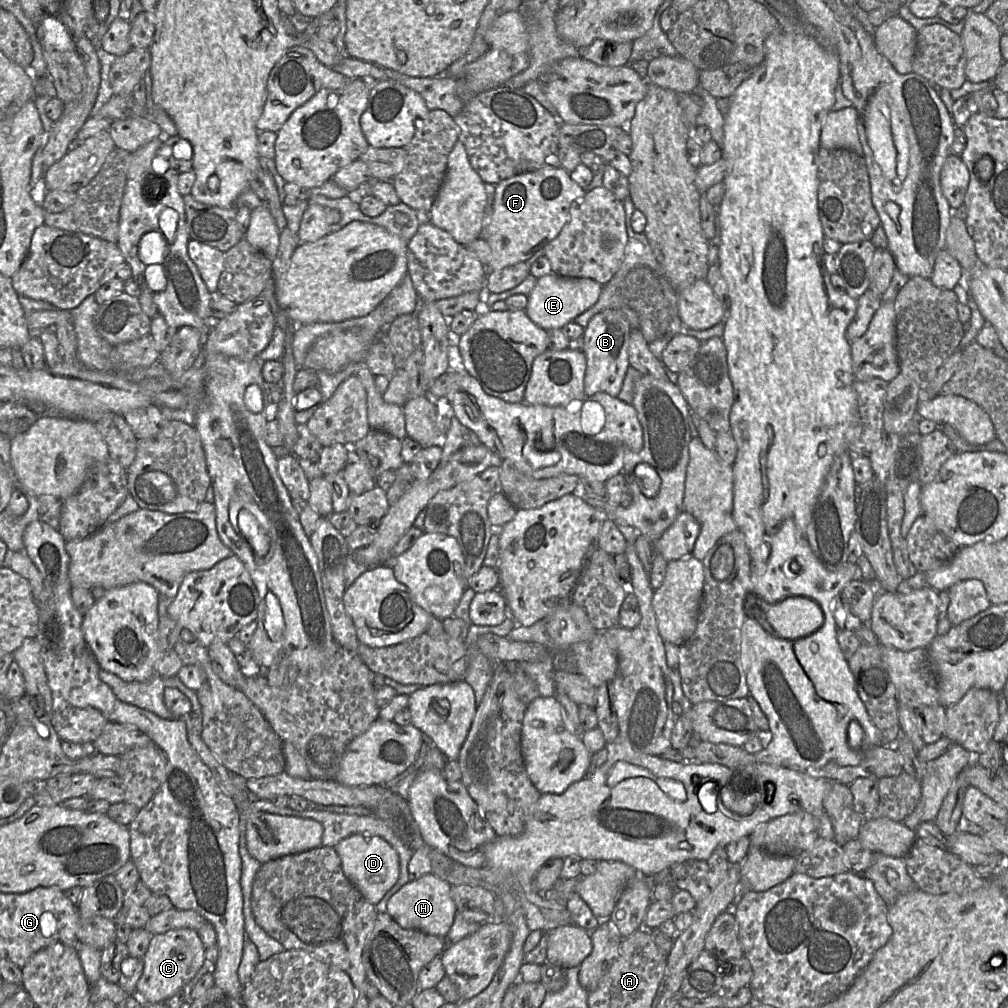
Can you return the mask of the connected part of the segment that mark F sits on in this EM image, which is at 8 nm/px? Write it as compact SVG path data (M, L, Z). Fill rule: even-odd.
M562 167L517 174L495 186L493 213L486 230L491 249L487 273L530 259L555 239L569 219L572 203L585 195Z

